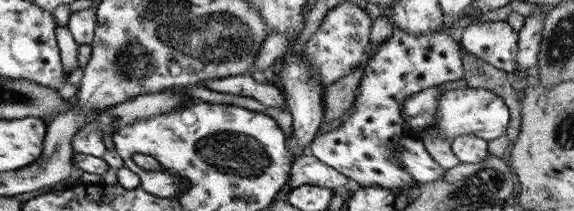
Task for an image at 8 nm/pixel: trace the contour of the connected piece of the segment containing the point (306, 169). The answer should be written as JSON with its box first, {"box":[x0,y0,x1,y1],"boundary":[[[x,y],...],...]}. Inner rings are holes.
{"box":[289,153,352,191],"boundary":[[[305,153],[298,155],[291,163],[289,177],[289,191],[302,184],[314,184],[316,187],[328,187],[331,190],[352,185],[342,172],[318,161],[316,157]]]}

